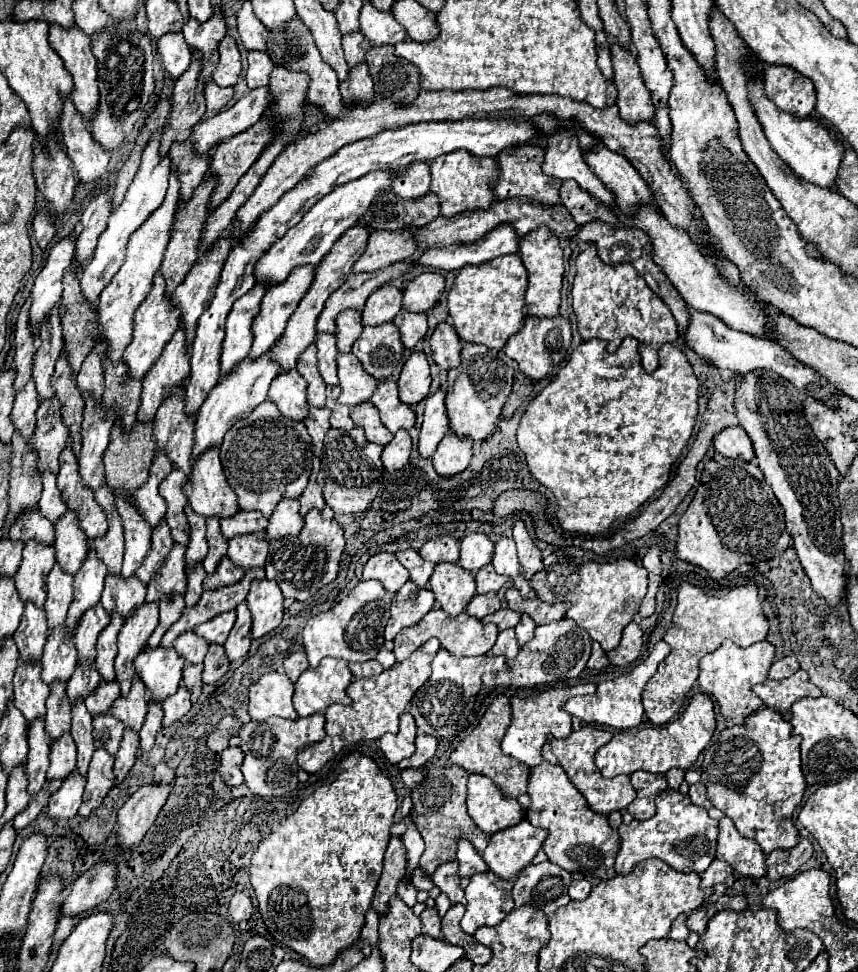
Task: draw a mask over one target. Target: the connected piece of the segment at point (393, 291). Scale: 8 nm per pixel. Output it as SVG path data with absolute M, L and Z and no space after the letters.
M391 284L377 288L363 308L363 326L379 326L391 322L401 310L401 296L403 292Z

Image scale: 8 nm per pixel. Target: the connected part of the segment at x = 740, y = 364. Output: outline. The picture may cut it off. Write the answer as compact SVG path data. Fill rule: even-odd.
M691 308L691 324L689 324L689 330L685 334L685 340L687 340L687 346L691 350L695 350L699 356L711 360L721 370L727 370L729 368L731 372L737 372L737 374L745 374L749 370L759 370L759 368L773 370L779 376L783 376L785 380L793 382L797 386L797 390L801 390L801 392L805 392L807 384L819 384L821 390L815 392L815 396L833 406L831 394L835 392L835 388L825 378L817 376L817 372L813 372L813 368L805 368L799 360L795 360L779 344L773 344L769 340L751 336L751 334L745 334L745 332L737 332L737 330L725 326L723 320L717 320L717 316L713 316L713 314L697 312L697 310Z

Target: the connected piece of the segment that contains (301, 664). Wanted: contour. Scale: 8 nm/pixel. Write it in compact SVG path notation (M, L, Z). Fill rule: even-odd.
M303 650L291 654L291 656L285 660L283 666L285 666L285 672L287 672L287 676L289 676L291 682L295 682L297 676L301 676L301 672L305 672L305 670L309 668L309 664L307 664L307 656L305 656Z

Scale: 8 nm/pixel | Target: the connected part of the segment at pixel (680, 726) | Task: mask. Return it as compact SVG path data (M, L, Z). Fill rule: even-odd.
M695 694L683 714L667 726L641 728L637 732L617 732L611 742L601 746L595 754L595 764L605 778L615 778L619 774L633 774L635 770L647 770L653 774L665 774L671 768L687 770L709 744L717 726L715 706L709 696Z

